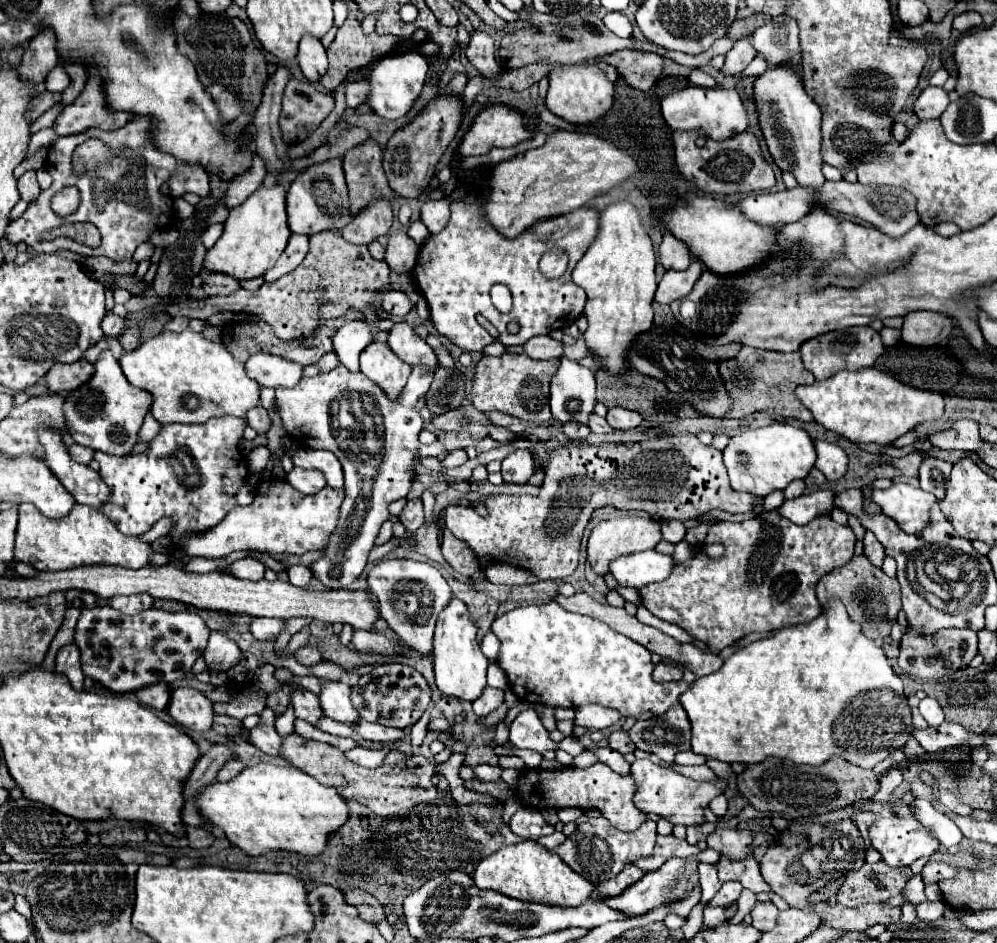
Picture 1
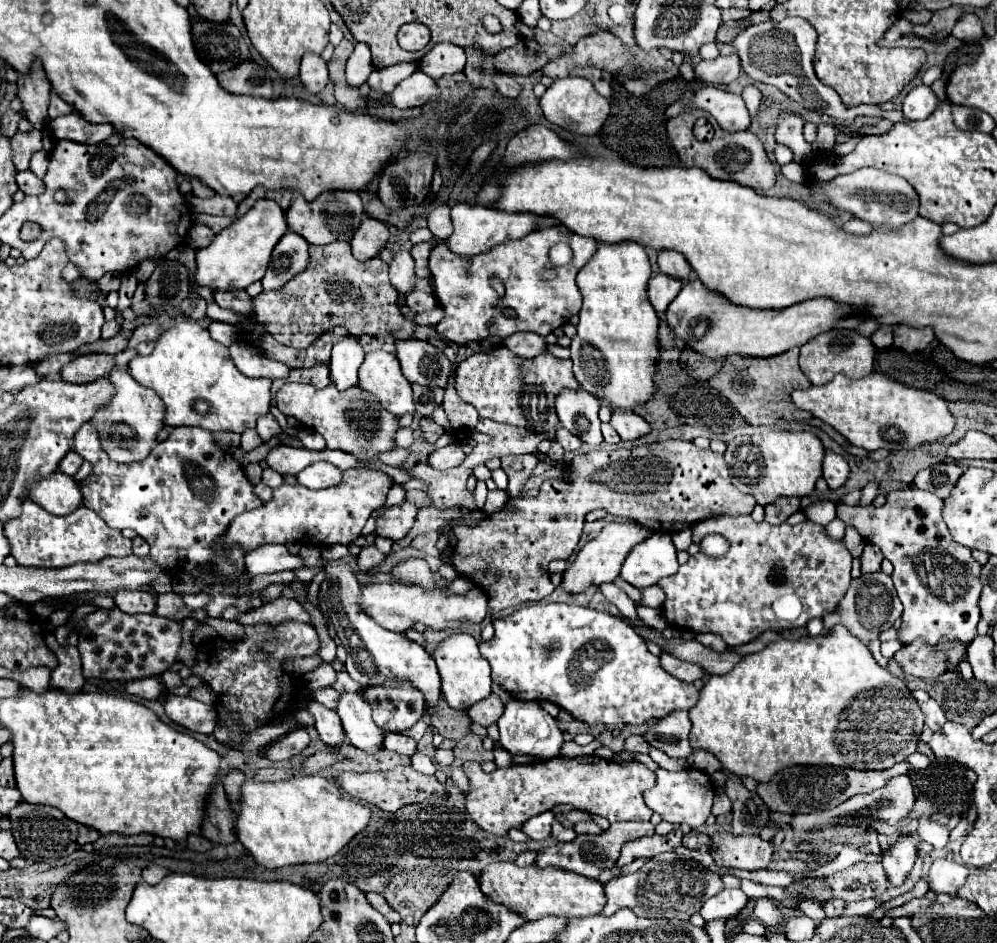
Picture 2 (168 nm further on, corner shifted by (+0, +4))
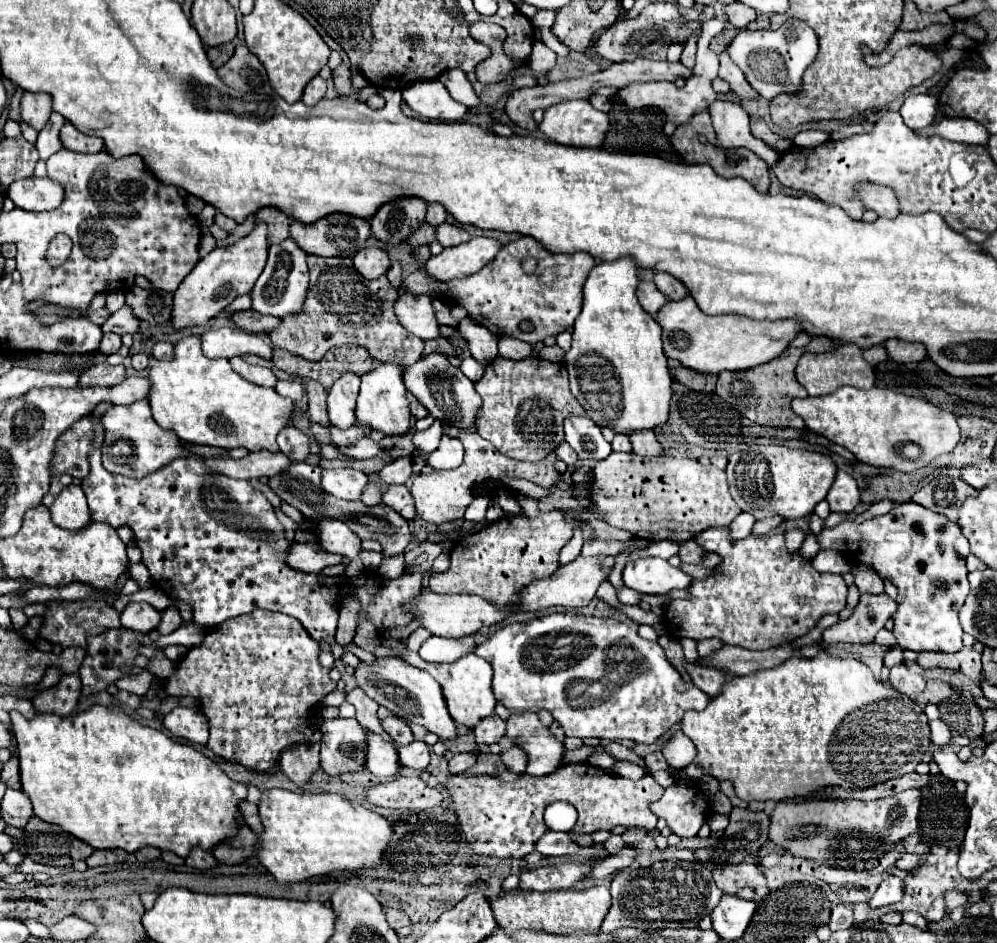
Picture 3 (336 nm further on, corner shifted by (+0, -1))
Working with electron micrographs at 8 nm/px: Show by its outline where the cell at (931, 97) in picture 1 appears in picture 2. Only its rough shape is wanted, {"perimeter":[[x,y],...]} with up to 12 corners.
{"perimeter":[[918,85],[904,99],[906,121],[926,119],[940,99]]}

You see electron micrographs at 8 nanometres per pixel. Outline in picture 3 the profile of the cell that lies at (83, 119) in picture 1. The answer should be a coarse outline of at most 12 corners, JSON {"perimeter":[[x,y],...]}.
{"perimeter":[[70,122],[60,140],[66,150],[96,154],[104,150],[100,138],[78,132]]}

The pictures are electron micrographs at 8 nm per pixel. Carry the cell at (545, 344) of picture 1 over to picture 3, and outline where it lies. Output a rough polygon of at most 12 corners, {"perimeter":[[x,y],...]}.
{"perimeter":[[502,336],[498,354],[522,360],[532,354],[530,344]]}

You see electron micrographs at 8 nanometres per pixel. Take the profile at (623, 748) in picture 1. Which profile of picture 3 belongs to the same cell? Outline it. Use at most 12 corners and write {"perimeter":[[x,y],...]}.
{"perimeter":[[660,752],[648,754],[646,766],[652,772],[668,770],[664,756]]}

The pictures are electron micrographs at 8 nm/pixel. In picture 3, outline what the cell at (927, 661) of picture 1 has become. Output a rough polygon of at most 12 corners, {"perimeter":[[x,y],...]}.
{"perimeter":[[908,664],[890,668],[888,684],[914,698],[926,680]]}

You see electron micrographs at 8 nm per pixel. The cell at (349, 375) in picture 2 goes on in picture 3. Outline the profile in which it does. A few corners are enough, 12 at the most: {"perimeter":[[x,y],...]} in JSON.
{"perimeter":[[342,374],[328,392],[330,424],[354,426],[360,378]]}

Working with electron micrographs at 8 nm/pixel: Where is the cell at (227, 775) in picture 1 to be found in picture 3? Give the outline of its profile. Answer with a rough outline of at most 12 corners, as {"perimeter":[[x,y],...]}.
{"perimeter":[[244,800],[240,804],[244,822],[262,834],[258,806]]}

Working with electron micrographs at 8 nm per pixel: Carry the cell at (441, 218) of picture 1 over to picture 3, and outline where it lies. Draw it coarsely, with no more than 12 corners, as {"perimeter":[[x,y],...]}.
{"perimeter":[[448,222],[436,228],[444,248],[470,240],[464,228]]}

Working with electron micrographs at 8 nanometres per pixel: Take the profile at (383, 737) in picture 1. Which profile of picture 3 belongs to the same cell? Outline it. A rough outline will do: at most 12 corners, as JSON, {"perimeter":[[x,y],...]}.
{"perimeter":[[412,742],[398,748],[400,764],[426,770],[430,764],[430,746]]}

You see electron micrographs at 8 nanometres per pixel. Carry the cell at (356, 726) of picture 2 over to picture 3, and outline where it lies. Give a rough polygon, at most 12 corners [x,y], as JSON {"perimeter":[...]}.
{"perimeter":[[368,732],[366,768],[374,776],[394,776],[398,748]]}

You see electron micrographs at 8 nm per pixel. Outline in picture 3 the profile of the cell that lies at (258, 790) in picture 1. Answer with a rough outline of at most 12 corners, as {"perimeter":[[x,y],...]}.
{"perimeter":[[262,792],[278,882],[380,866],[384,816],[338,794]]}

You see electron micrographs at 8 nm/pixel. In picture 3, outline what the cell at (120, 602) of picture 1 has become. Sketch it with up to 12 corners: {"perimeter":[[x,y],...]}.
{"perimeter":[[130,602],[122,626],[152,632],[162,614],[144,602]]}

